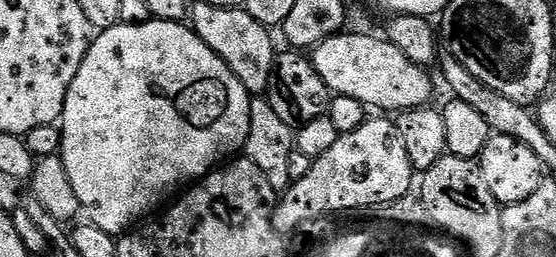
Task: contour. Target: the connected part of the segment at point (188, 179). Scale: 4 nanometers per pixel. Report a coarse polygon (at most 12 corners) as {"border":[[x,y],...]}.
{"border":[[186,24],[102,30],[61,158],[122,235],[249,139],[252,94]]}

